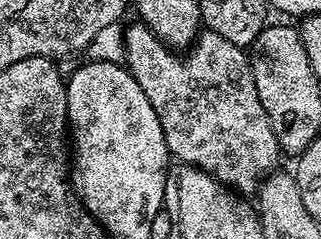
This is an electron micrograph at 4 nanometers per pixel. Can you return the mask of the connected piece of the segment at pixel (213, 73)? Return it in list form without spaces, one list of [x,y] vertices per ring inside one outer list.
[[[133,21],[130,27],[124,28],[125,32],[125,57],[124,66],[133,74],[135,81],[139,81],[139,89],[147,93],[147,101],[151,101],[151,109],[155,109],[155,117],[159,117],[159,125],[163,129],[165,144],[169,147],[169,154],[174,160],[189,163],[192,167],[198,167],[200,171],[205,171],[209,175],[214,175],[219,182],[226,187],[249,197],[261,186],[262,179],[267,175],[272,175],[278,170],[280,159],[283,159],[283,152],[275,133],[271,129],[271,121],[267,121],[267,109],[263,109],[263,101],[259,101],[259,89],[255,89],[255,77],[253,76],[253,65],[250,56],[242,48],[235,46],[227,37],[219,37],[219,33],[205,29],[198,35],[193,46],[184,53],[178,53],[174,48],[166,47],[165,43],[149,27],[140,21]]]

